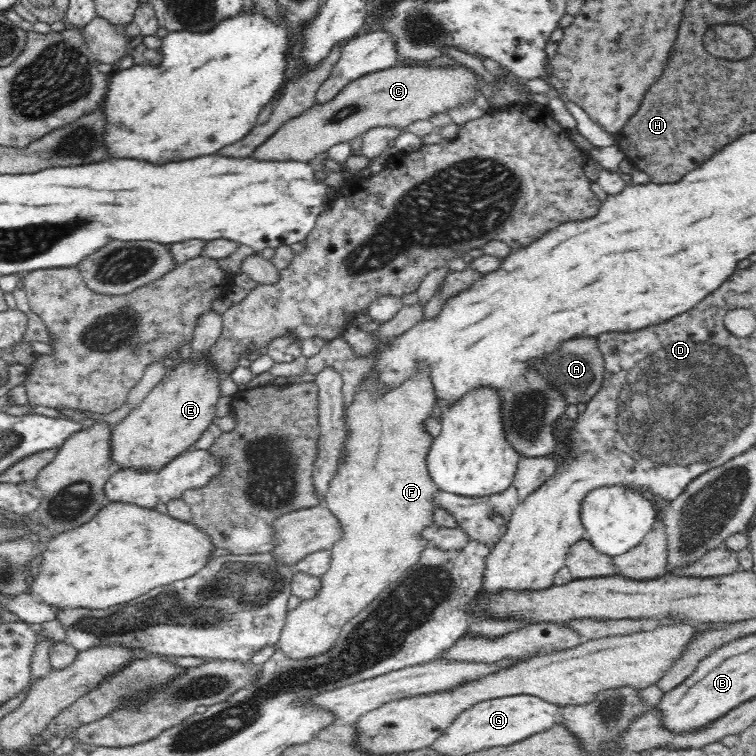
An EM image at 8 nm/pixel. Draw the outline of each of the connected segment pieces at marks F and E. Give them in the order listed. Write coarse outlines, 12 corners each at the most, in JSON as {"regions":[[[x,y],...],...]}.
{"regions":[[[430,368],[368,372],[324,506],[344,538],[280,648],[328,652],[429,546]],[[183,360],[111,430],[116,470],[158,472],[215,417],[221,379]]]}

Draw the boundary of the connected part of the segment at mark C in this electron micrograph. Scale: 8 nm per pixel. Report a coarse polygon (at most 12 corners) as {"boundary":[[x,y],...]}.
{"boundary":[[384,68],[285,122],[266,161],[317,160],[376,126],[474,105],[480,76]]}

